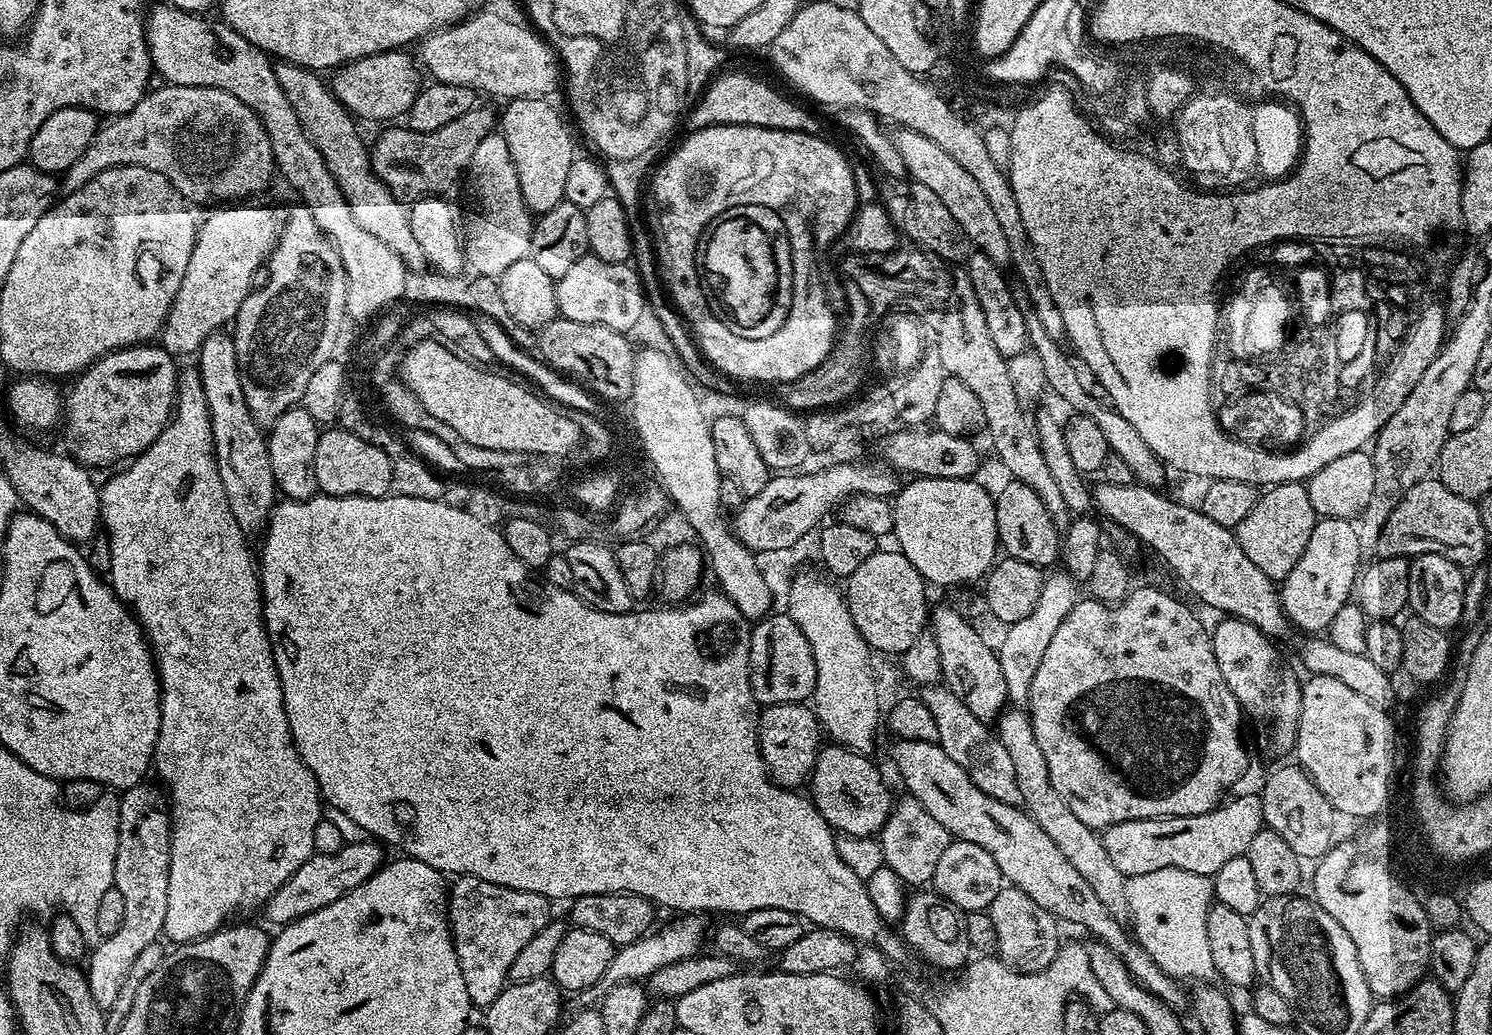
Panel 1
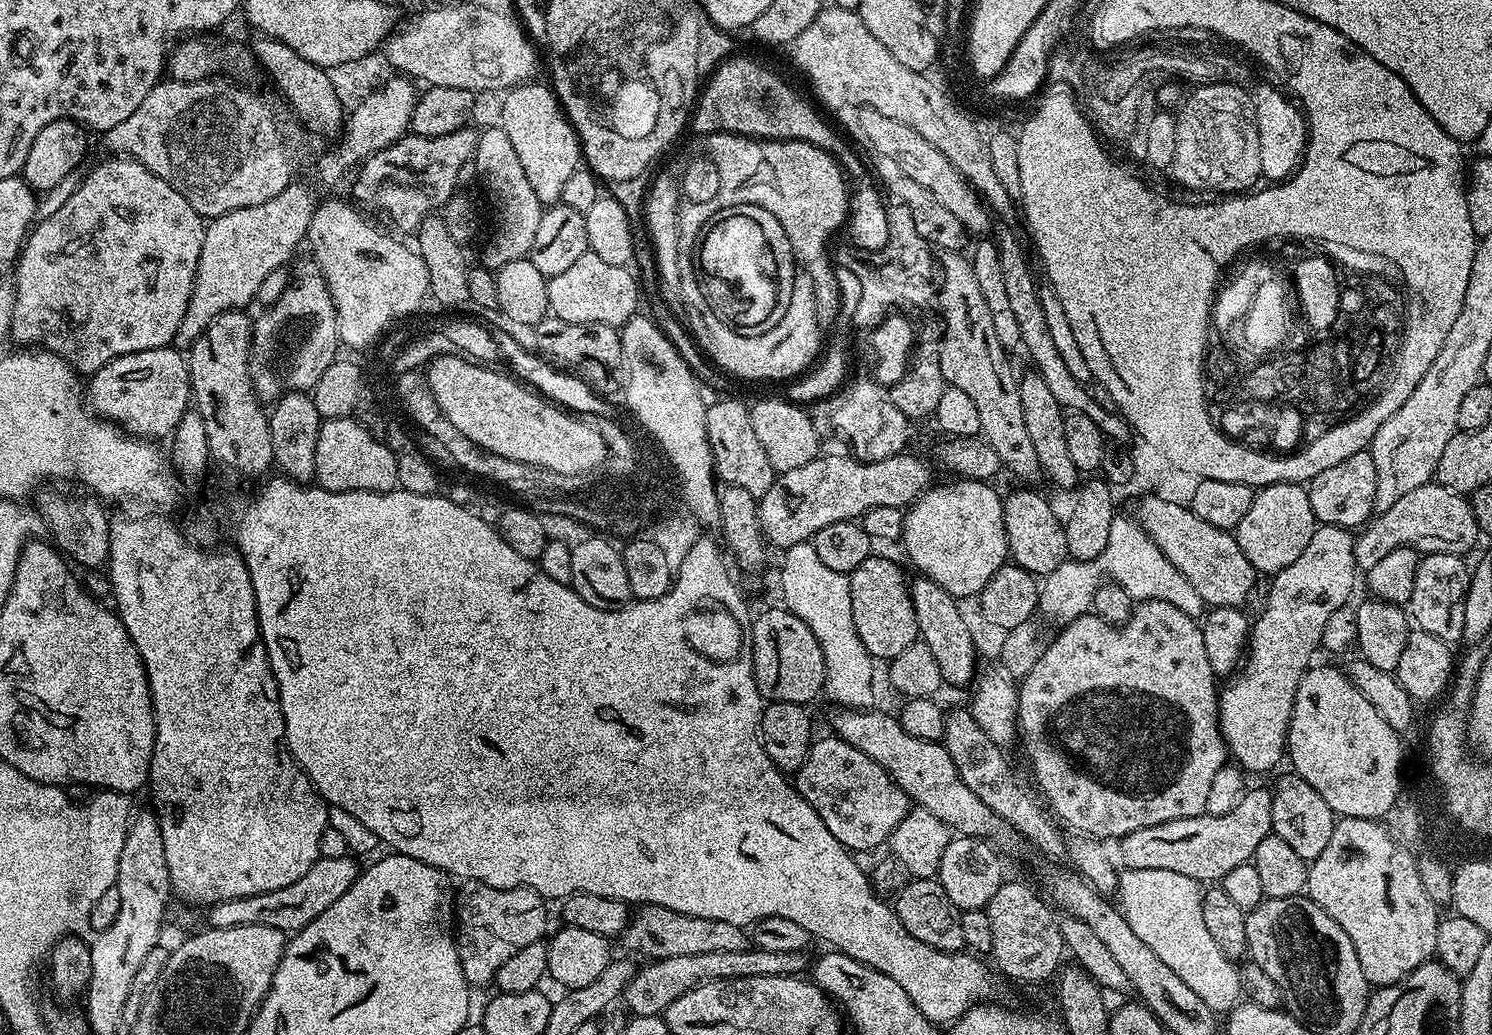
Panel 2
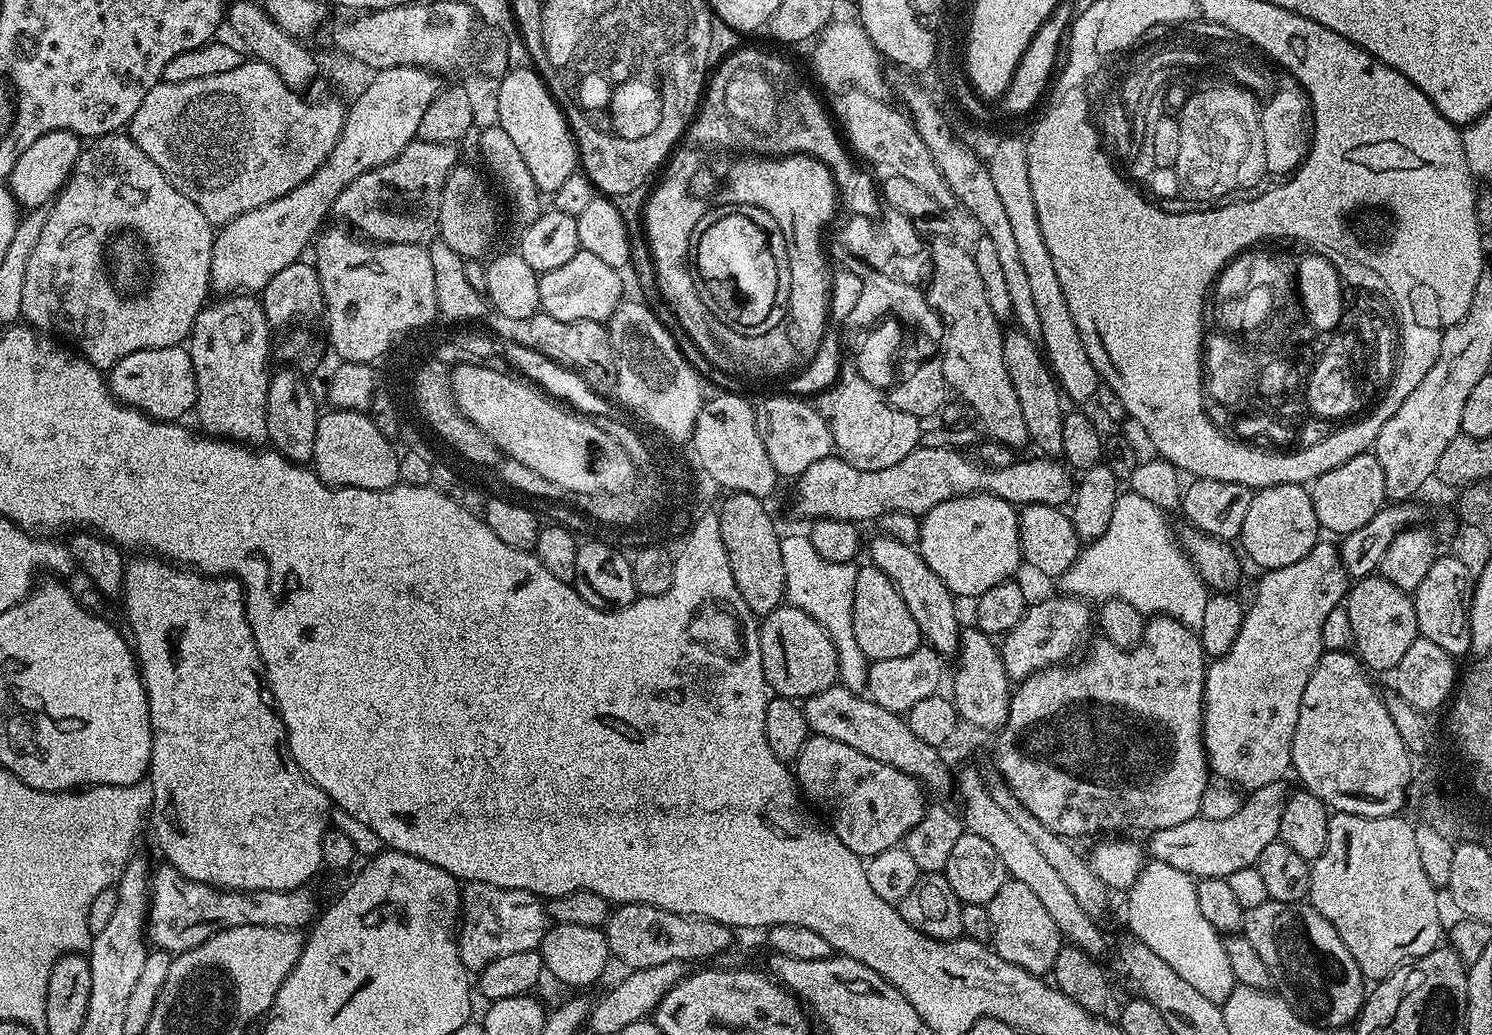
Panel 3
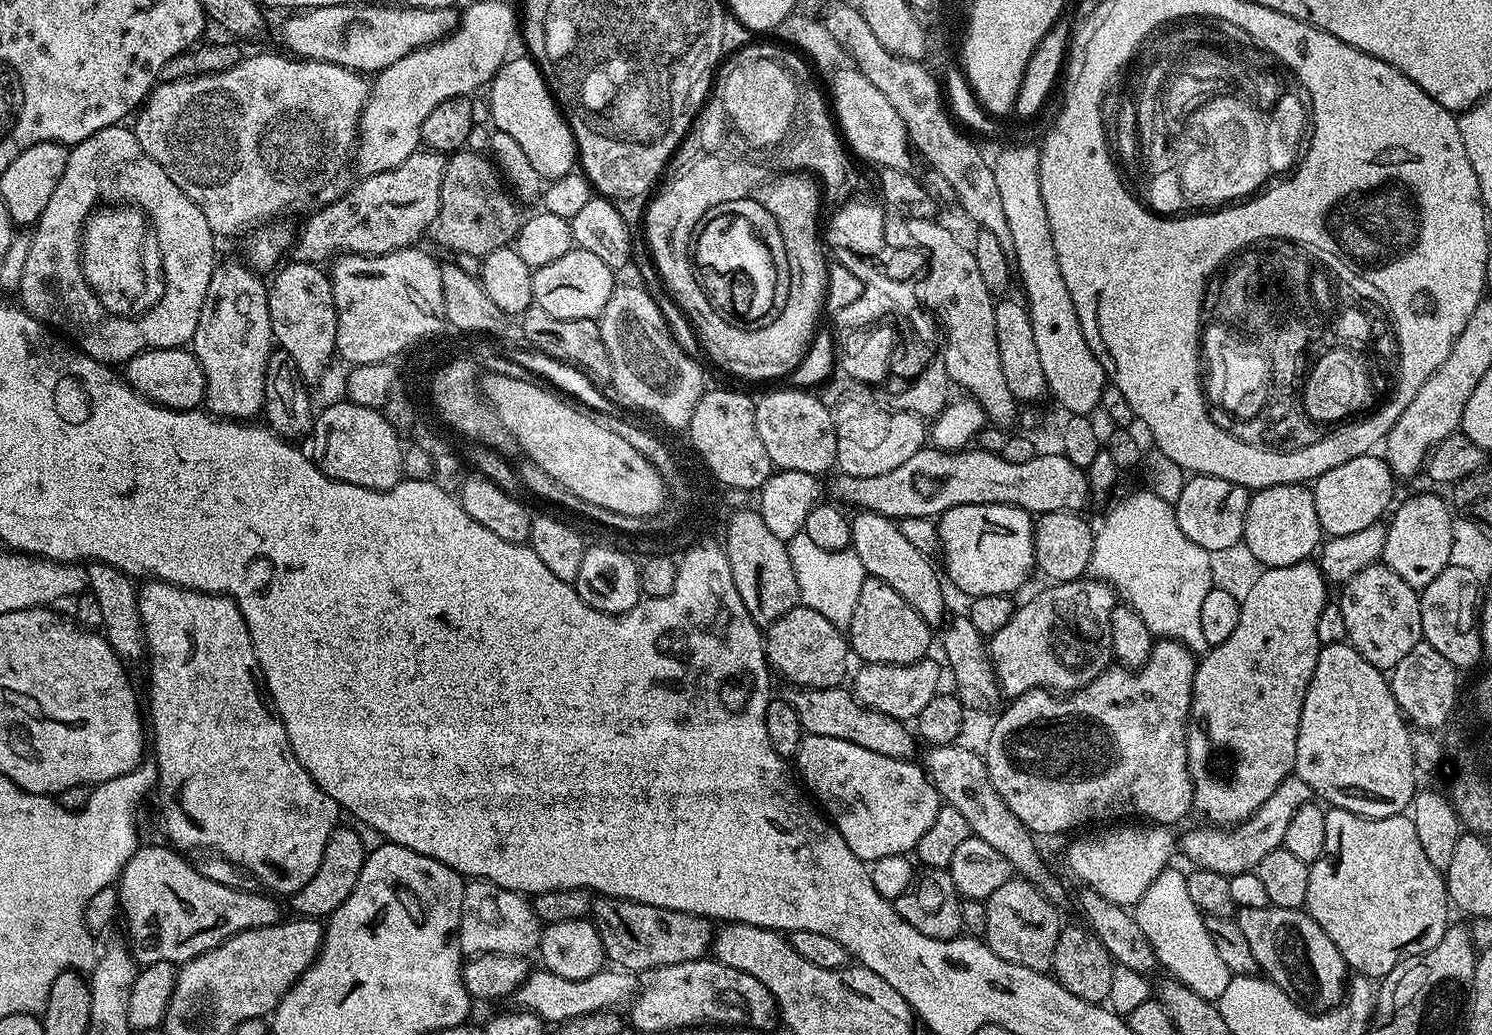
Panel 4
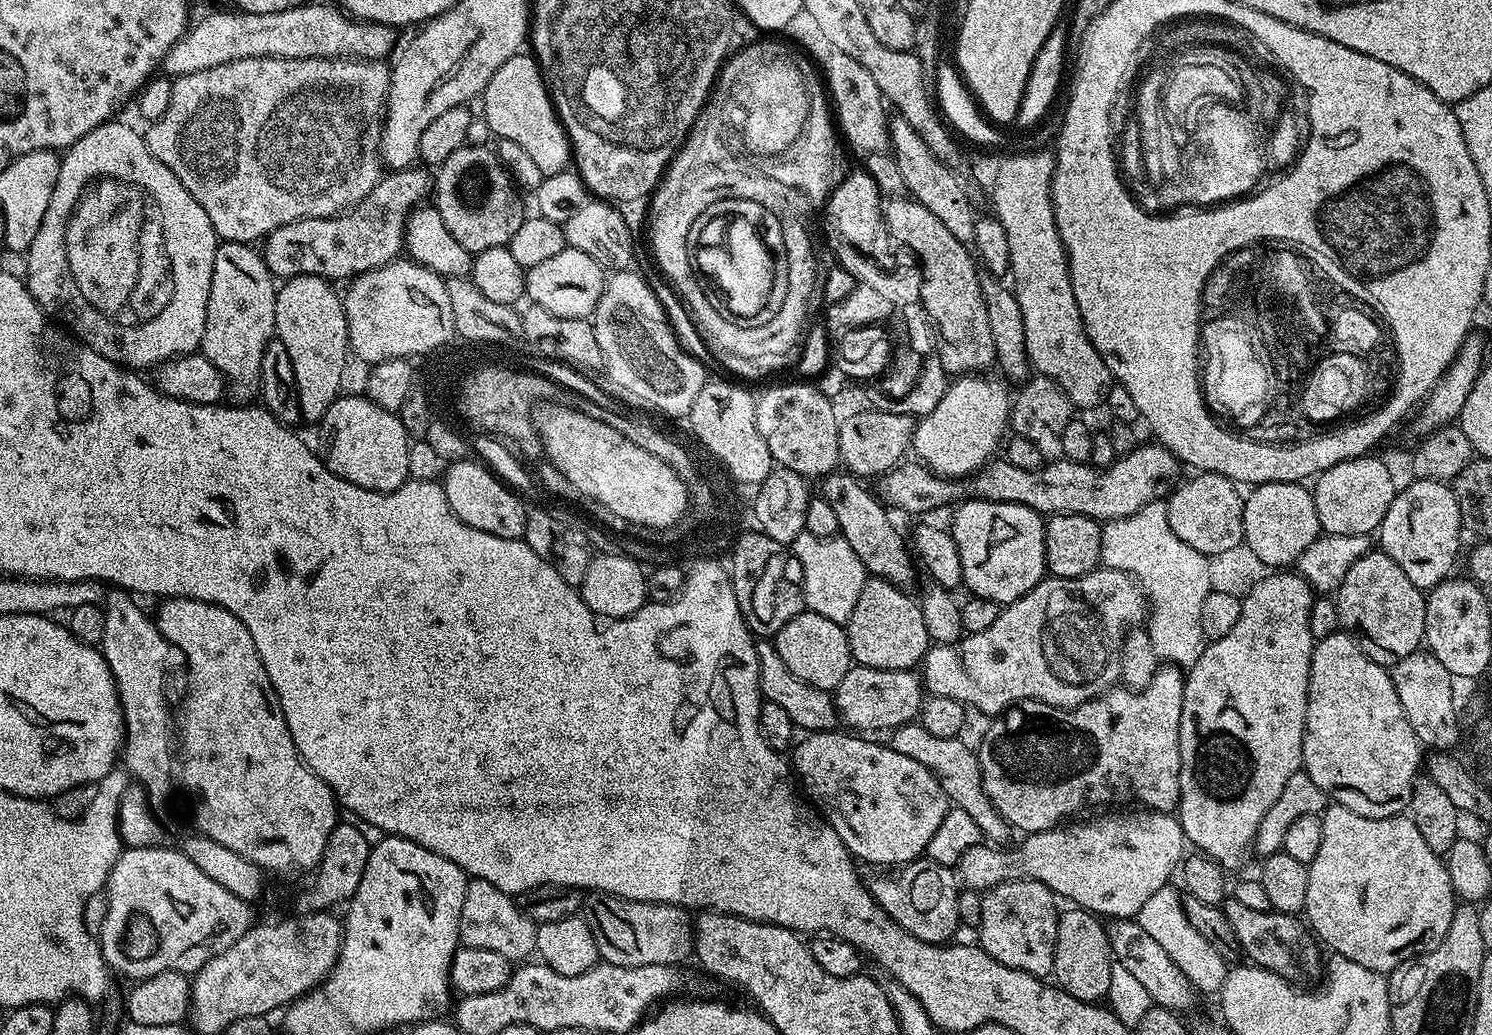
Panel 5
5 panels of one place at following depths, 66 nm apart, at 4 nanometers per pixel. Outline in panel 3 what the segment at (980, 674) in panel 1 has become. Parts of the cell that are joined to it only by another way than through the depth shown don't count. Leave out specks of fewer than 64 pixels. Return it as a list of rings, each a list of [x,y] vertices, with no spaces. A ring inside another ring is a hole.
[[[876,534],[869,544],[867,541],[866,556],[867,552],[867,559],[878,570],[882,570],[882,574],[886,574],[890,582],[894,582],[898,594],[902,594],[902,602],[910,606],[910,614],[914,614],[914,622],[918,622],[921,637],[941,656],[951,657],[951,652],[953,655],[960,647],[962,623],[960,624],[959,618],[956,617],[957,597],[944,585],[942,578],[938,578],[938,574],[934,574],[934,570],[926,566],[926,562],[913,545],[903,544],[889,536]]]

